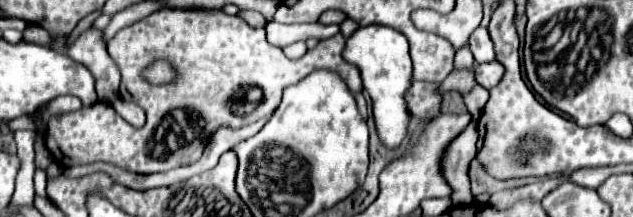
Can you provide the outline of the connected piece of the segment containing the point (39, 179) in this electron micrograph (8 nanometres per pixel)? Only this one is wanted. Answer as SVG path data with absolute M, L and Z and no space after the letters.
M36 168L34 175L34 188L36 195L46 197L47 176L46 172L40 168Z

